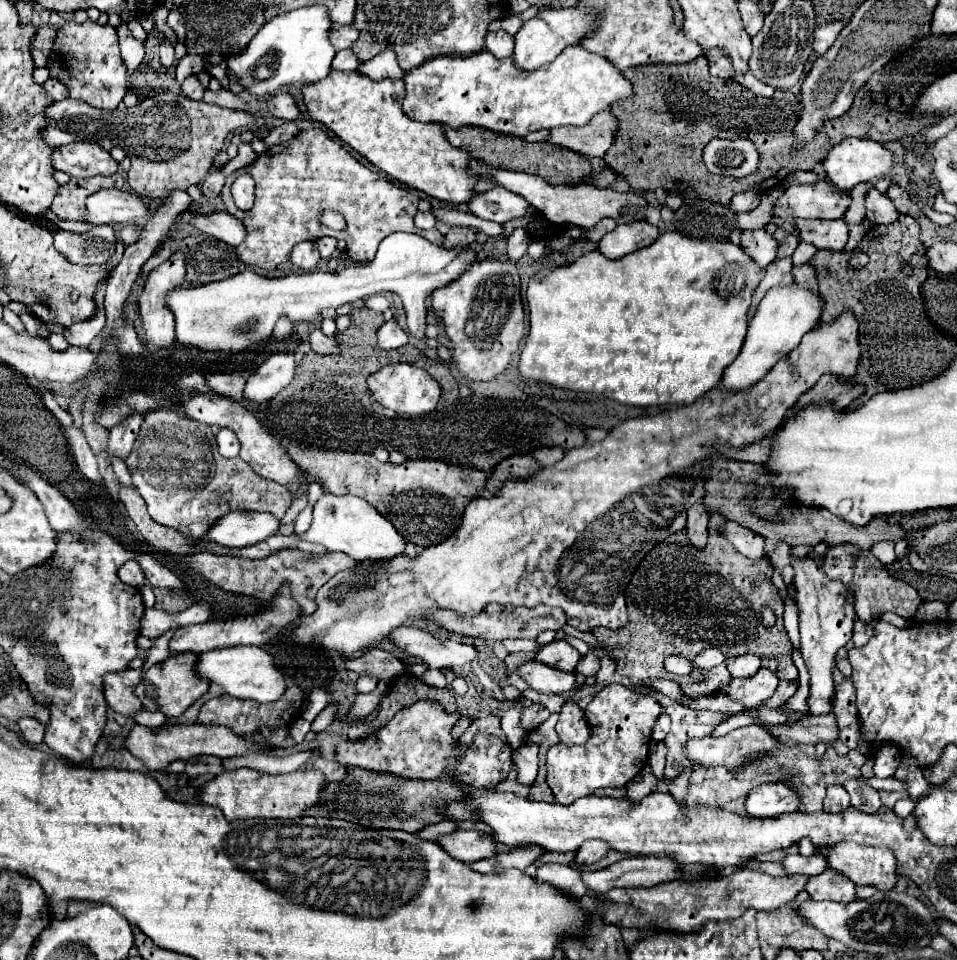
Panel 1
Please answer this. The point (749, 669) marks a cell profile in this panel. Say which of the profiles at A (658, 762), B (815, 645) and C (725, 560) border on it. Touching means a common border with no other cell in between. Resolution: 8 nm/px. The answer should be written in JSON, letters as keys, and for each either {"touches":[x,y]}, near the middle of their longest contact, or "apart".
{"A":"apart","B":"apart","C":{"touches":[744,654]}}

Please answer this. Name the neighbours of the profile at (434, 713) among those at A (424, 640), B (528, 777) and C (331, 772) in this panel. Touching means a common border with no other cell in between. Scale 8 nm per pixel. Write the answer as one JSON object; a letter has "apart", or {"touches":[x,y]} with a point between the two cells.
{"A":"apart","B":{"touches":[511,758]},"C":{"touches":[340,763]}}

